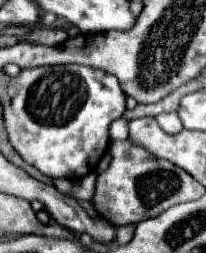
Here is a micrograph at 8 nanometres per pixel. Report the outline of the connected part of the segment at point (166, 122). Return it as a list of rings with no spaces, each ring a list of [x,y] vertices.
[[[176,112],[160,114],[160,116],[156,116],[156,120],[158,120],[160,128],[162,128],[166,134],[178,134],[178,132],[182,132],[182,130],[184,130],[182,120],[178,118],[178,114],[176,114]]]

